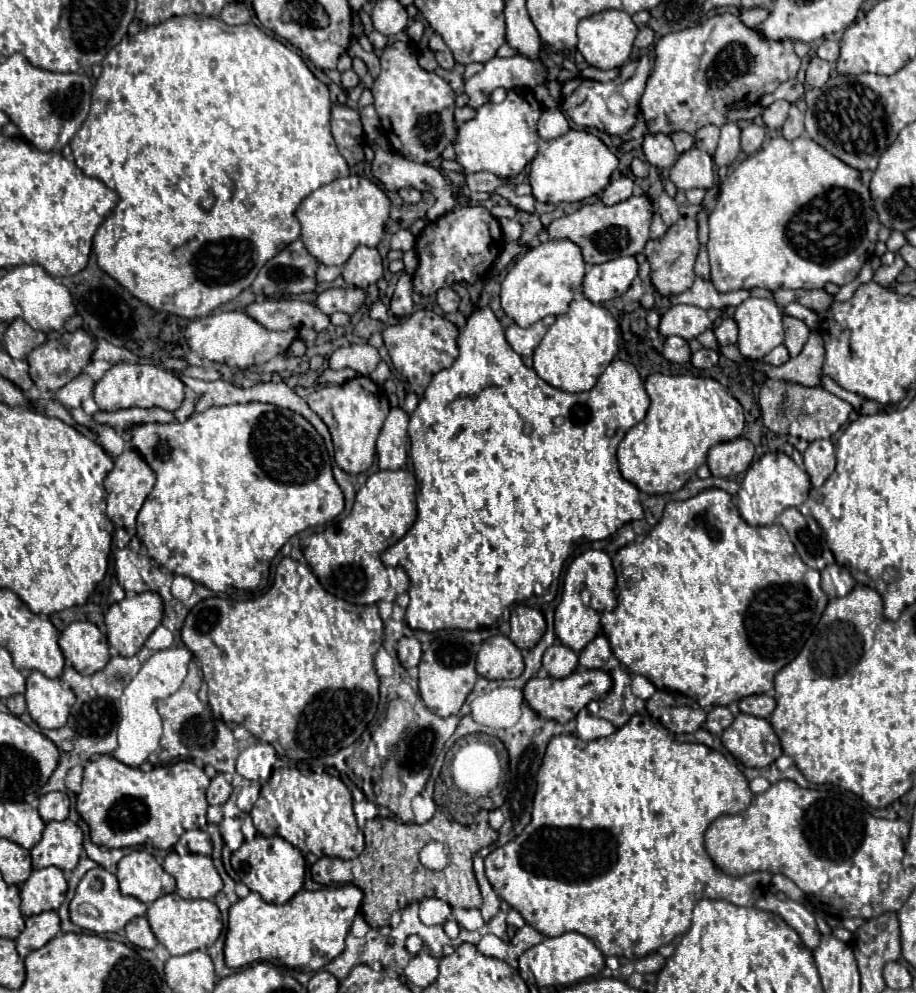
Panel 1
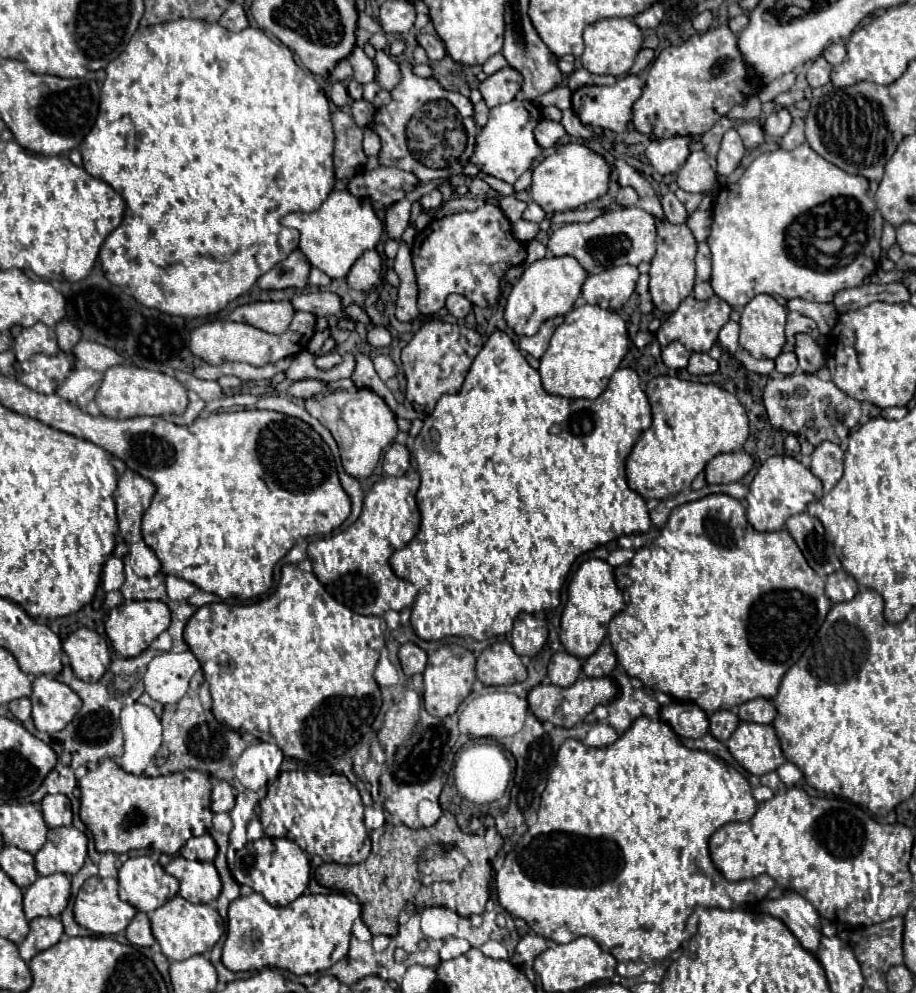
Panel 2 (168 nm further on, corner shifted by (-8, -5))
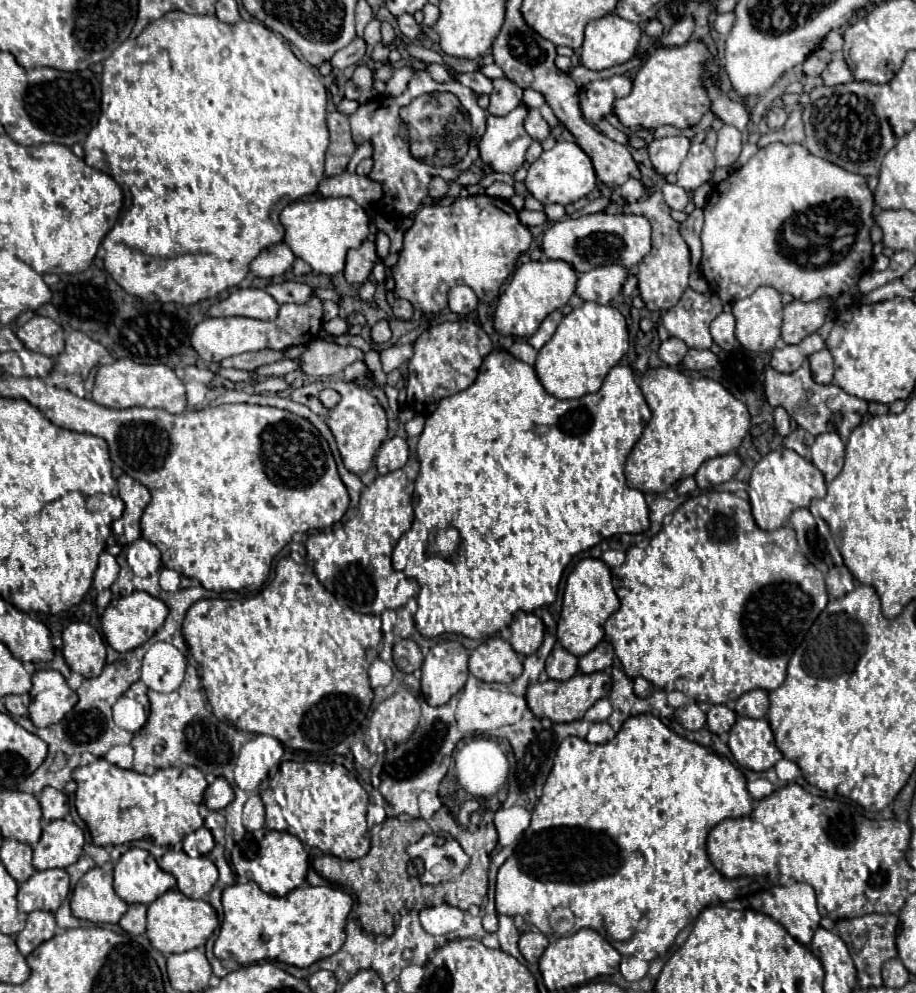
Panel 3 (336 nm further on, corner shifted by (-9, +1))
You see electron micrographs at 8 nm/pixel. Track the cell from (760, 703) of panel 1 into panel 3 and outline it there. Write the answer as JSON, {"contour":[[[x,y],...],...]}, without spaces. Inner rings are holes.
{"contour":[[[755,689],[755,691],[747,691],[745,695],[741,695],[737,699],[735,711],[737,715],[743,717],[753,717],[753,719],[761,719],[767,715],[769,709],[769,697],[763,689]]]}

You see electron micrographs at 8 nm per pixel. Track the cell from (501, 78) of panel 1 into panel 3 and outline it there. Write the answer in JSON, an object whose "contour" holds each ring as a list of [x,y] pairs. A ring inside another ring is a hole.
{"contour":[[[495,79],[493,81],[493,93],[491,93],[491,105],[489,105],[489,113],[495,115],[495,117],[501,117],[501,115],[507,115],[509,111],[513,111],[513,107],[521,105],[521,97],[523,97],[523,91],[511,83],[509,79]]]}

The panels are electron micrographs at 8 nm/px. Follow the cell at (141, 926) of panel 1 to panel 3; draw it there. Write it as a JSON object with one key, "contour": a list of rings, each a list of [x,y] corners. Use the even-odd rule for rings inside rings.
{"contour":[[[129,905],[127,913],[121,917],[119,925],[121,929],[125,929],[127,933],[131,935],[139,935],[139,933],[145,933],[145,923],[147,923],[147,905]]]}

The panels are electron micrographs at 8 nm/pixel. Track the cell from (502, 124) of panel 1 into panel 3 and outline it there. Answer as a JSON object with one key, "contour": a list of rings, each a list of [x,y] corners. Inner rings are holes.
{"contour":[[[519,105],[505,117],[487,115],[487,133],[479,141],[483,163],[499,173],[513,175],[525,163],[525,151],[533,143],[523,127],[527,107]]]}

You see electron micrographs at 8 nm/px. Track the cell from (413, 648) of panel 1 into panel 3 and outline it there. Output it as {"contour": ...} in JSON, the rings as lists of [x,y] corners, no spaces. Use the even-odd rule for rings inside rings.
{"contour":[[[399,639],[393,647],[393,663],[403,673],[413,673],[415,669],[419,669],[423,663],[419,645],[413,639]]]}

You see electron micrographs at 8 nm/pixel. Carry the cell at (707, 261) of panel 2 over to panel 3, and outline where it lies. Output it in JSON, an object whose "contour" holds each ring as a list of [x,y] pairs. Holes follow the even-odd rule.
{"contour":[[[695,209],[691,215],[687,215],[687,219],[683,223],[679,223],[679,233],[691,251],[691,263],[695,267],[701,261],[701,241],[699,241],[701,227],[703,227],[703,211],[701,209]]]}

